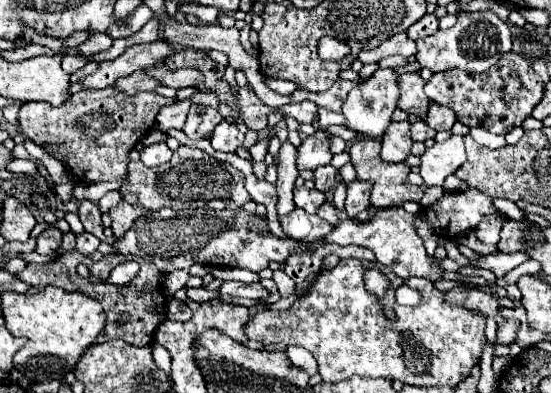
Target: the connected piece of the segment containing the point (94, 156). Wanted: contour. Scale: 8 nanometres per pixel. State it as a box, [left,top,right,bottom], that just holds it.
[19,87,173,183]

